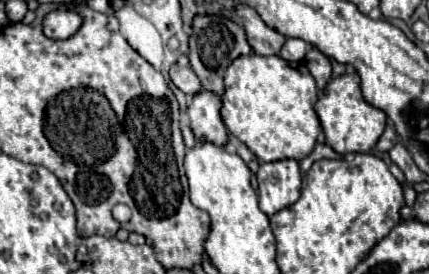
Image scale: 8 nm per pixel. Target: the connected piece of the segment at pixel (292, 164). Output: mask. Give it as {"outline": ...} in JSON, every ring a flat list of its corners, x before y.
{"outline":[[294,159,260,163,256,177,258,177,260,209,266,215,278,213,280,209,294,203,300,195,302,175,298,161]]}

